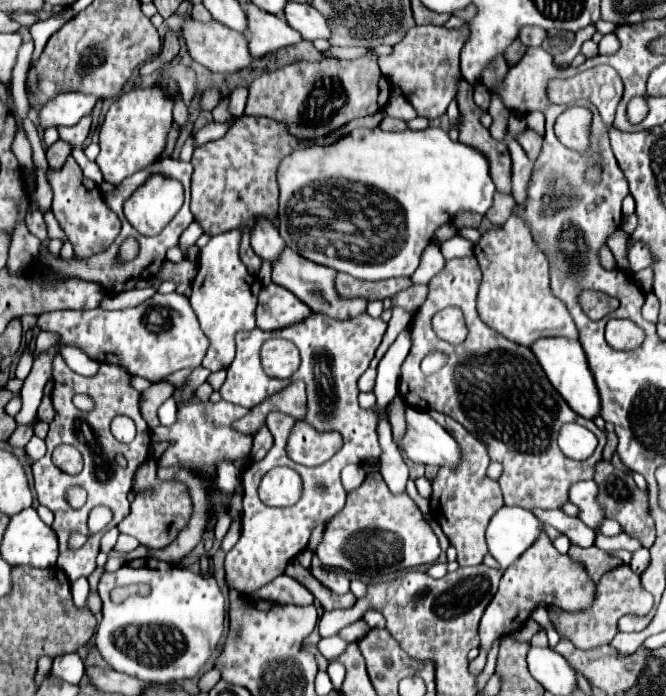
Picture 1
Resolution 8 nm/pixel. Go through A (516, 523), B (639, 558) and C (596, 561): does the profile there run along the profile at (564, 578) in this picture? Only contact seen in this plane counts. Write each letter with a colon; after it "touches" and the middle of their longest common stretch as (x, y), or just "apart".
A: touches (524, 552)
B: apart
C: touches (582, 567)

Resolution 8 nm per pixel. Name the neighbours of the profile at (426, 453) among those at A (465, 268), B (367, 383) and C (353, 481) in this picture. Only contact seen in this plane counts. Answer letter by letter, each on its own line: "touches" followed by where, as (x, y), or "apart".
A: touches (416, 407)
B: apart
C: apart

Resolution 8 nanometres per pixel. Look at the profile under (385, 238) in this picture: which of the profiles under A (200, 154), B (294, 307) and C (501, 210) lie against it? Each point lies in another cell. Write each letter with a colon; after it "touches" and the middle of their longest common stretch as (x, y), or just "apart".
A: touches (278, 182)
B: apart
C: touches (492, 204)

